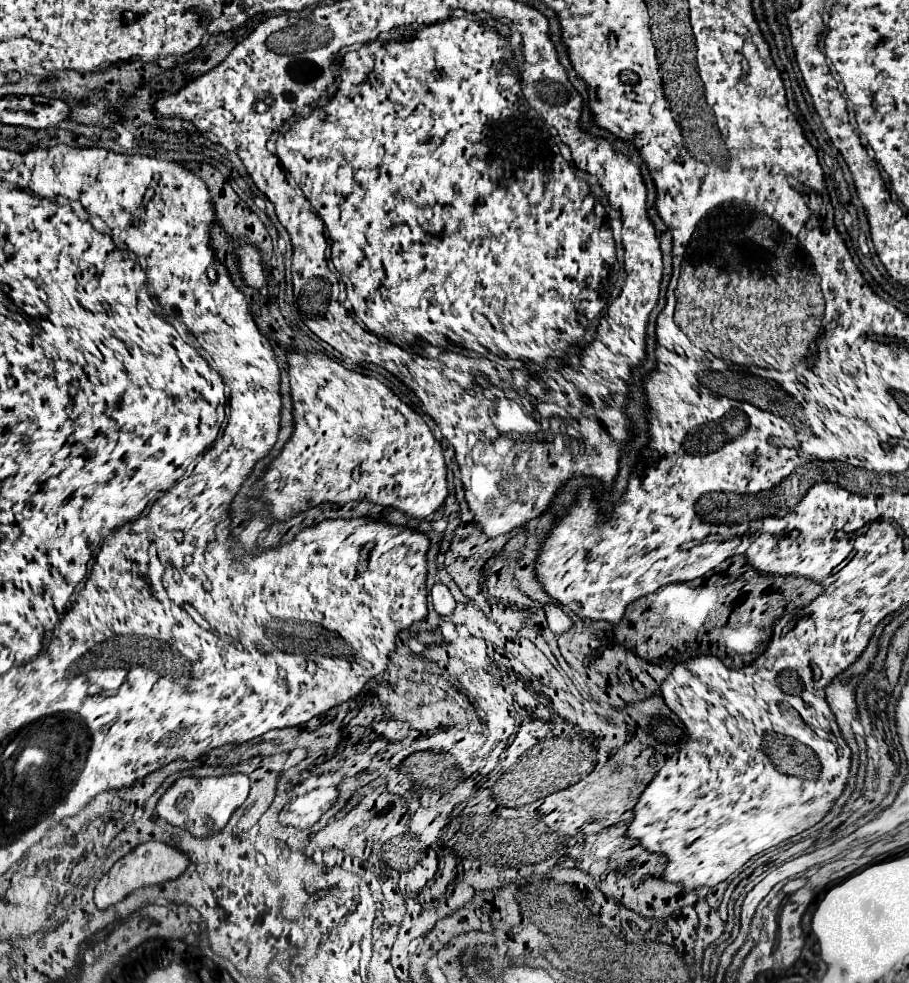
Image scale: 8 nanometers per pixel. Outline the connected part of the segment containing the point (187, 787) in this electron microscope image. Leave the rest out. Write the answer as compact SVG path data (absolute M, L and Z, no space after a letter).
M231 773L221 777L179 777L157 801L157 813L167 823L187 827L195 837L209 837L217 833L231 817L231 813L247 799L249 777L245 773Z

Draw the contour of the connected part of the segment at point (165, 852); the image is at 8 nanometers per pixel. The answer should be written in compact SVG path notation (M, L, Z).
M161 841L137 845L131 853L127 853L127 857L119 859L111 867L111 871L97 883L95 903L99 909L107 909L143 885L157 885L157 883L165 883L167 879L177 879L187 869L187 863L191 863L187 861L187 853L175 849L175 845L163 845Z

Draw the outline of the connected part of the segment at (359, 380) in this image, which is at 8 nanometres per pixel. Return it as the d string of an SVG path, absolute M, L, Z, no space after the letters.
M289 353L287 361L291 365L289 381L295 431L285 449L253 489L255 497L269 503L273 519L285 521L293 513L307 509L309 505L319 505L323 501L343 505L353 499L369 499L379 505L399 509L417 519L429 517L443 505L447 497L447 471L443 451L421 415L399 401L399 397L377 379L347 371L343 365L323 353Z

